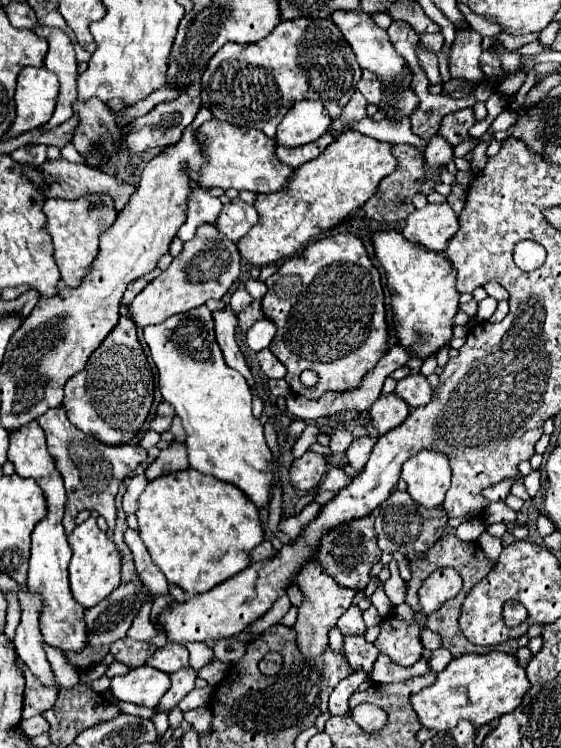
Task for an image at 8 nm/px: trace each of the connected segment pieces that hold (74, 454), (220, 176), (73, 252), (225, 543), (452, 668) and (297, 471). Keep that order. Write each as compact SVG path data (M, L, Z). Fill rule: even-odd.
M63 406L47 410L39 416L39 426L45 430L47 448L55 460L57 470L65 480L67 490L67 504L65 504L65 518L63 526L65 532L73 532L73 520L81 510L97 510L107 522L115 522L115 496L121 482L131 474L145 458L147 450L139 444L125 444L125 446L103 446L91 434L81 432L75 428L67 416Z
M217 118L205 122L199 130L195 130L195 134L201 140L207 162L203 164L203 170L199 170L197 174L191 174L191 178L201 186L217 186L223 190L227 190L227 188L249 190L255 194L283 190L293 174L293 168L299 168L301 164L317 158L335 140L333 134L327 132L317 142L311 142L307 146L297 146L297 148L279 146L277 154L275 154L275 140L267 138L261 130L239 128L239 126L221 122Z
M89 194L87 198L79 200L61 200L61 198L47 198L43 212L47 216L45 232L53 240L53 256L57 262L57 268L61 272L61 280L67 286L77 286L81 282L81 276L87 274L89 264L97 256L97 240L99 236L115 222L117 210L113 208L113 202L105 194Z
M193 468L159 476L149 482L145 492L139 496L137 518L139 534L151 552L151 560L159 566L171 584L177 584L189 596L209 592L227 578L245 570L251 564L251 550L265 538L257 506L243 492L239 492L237 486L221 482L213 476L205 476Z
M503 652L465 654L453 658L445 670L437 674L433 686L421 690L411 700L423 728L443 732L457 726L459 720L471 720L475 728L497 720L499 716L515 710L529 690L525 670L517 664L515 656Z
M305 452L299 460L291 464L289 482L297 492L307 494L309 490L319 486L325 474L327 474L327 458L317 452Z

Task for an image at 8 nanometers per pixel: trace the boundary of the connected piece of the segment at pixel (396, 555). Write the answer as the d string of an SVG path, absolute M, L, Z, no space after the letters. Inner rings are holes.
M394 552L392 554L393 559L396 560L399 567L400 576L406 582L411 579L410 562L400 552Z

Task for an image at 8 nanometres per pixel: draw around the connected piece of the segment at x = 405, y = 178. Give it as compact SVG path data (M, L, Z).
M395 144L393 146L393 156L399 160L397 170L381 180L377 194L371 200L367 200L365 206L363 206L367 216L373 218L373 220L379 220L379 222L383 222L383 220L387 220L387 222L405 220L407 214L411 212L413 196L419 192L419 186L423 186L423 182L427 180L427 172L425 172L425 166L423 166L423 156L415 146Z

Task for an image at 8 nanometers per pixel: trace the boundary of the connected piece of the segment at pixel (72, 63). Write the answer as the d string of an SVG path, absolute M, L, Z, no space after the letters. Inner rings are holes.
M39 26L39 36L49 42L49 52L45 56L45 68L55 72L59 78L59 84L61 84L55 114L41 128L43 132L47 132L47 130L63 124L65 120L69 120L75 114L73 104L77 100L77 76L79 76L79 72L77 72L77 60L75 60L73 46L71 46L69 38L59 28Z

